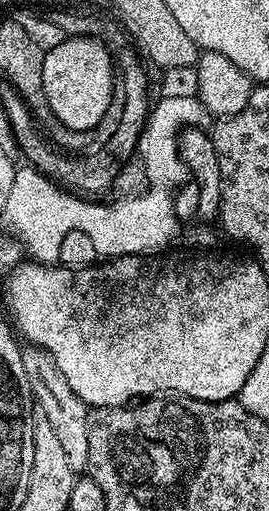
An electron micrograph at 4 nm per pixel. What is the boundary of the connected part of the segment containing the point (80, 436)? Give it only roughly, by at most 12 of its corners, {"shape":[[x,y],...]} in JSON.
{"shape":[[24,346],[31,394],[77,473],[91,411],[48,351]]}

